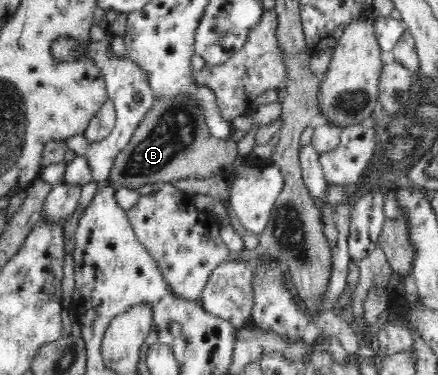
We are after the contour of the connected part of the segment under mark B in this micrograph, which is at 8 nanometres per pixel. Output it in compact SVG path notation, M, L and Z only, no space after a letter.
M184 94L173 98L160 96L155 100L137 132L116 157L108 178L114 190L139 189L146 184L158 186L171 180L192 178L193 175L202 179L227 175L227 170L237 159L237 143L231 139L218 140L210 134L207 117L197 102Z

